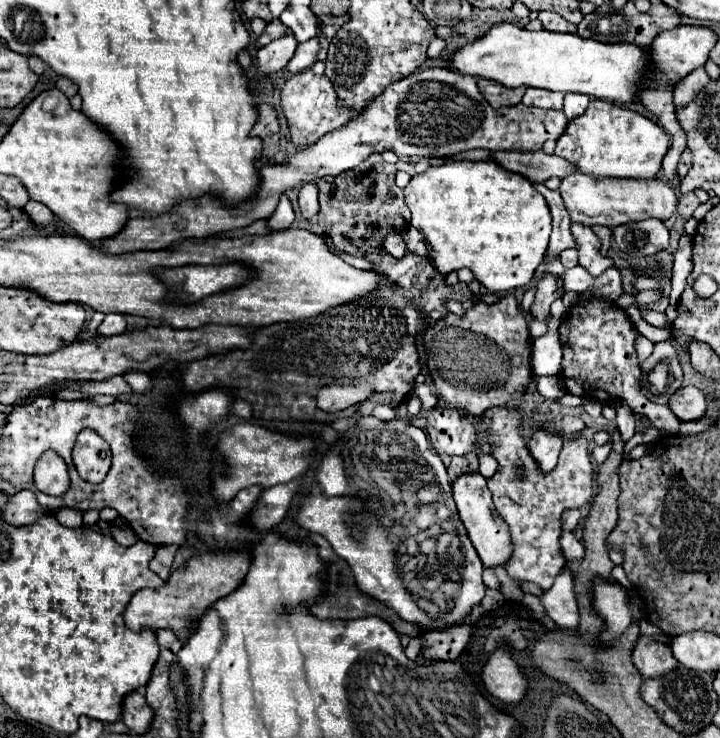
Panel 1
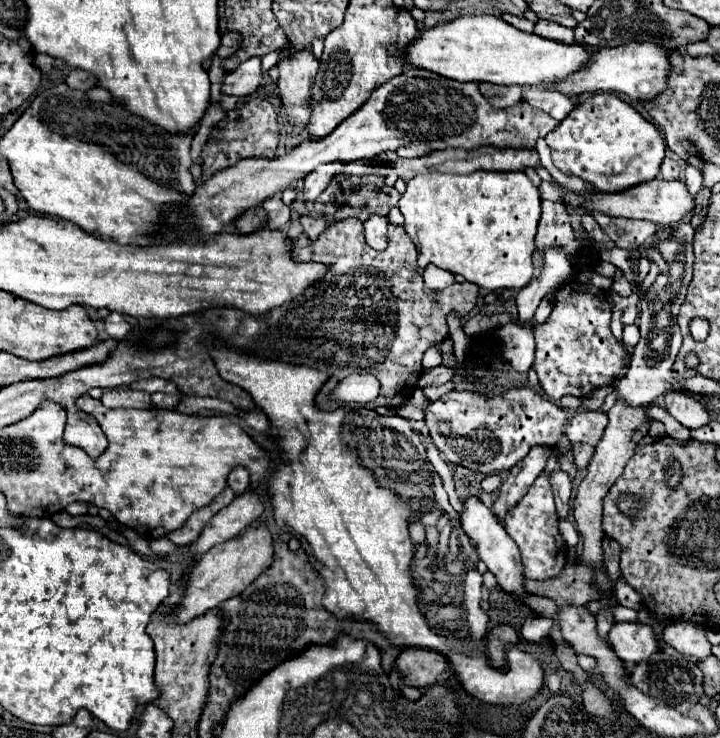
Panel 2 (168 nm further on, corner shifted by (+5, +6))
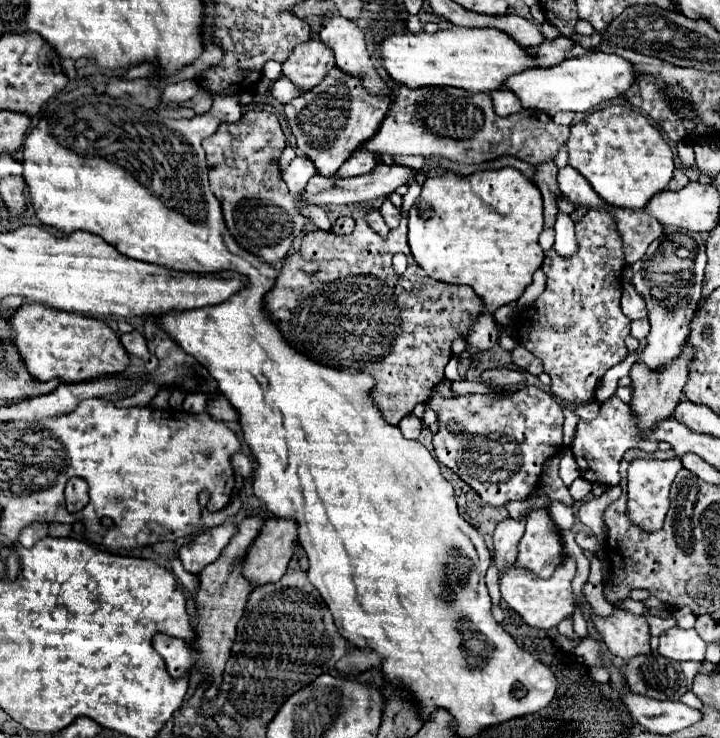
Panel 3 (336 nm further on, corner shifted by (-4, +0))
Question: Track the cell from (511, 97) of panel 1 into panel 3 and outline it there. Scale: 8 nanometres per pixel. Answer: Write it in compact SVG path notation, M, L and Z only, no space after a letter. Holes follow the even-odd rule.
M501 89L501 91L491 91L491 99L493 99L493 107L495 107L495 113L501 115L501 117L507 117L507 115L513 115L513 113L519 113L523 107L521 107L521 101L517 99L517 95L509 89Z

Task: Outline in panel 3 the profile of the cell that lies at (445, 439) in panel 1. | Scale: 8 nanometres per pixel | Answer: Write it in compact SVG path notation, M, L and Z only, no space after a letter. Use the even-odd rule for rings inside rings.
M525 387L519 391L487 393L487 395L463 395L441 397L433 395L427 403L439 417L439 433L433 437L435 457L439 463L455 471L465 483L469 483L485 503L505 505L507 501L523 501L537 485L543 463L561 451L563 443L563 409L549 393L537 387Z

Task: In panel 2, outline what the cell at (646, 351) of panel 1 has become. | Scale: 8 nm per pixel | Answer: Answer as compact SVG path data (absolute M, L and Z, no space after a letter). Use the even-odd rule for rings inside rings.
M628 325L628 327L624 327L624 345L626 345L626 349L628 351L632 351L634 349L634 345L636 345L636 341L640 339L640 331L638 331L638 327L636 325Z

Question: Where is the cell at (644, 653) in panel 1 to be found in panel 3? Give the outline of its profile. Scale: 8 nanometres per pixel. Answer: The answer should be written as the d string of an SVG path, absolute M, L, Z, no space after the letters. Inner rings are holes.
M615 609L615 613L605 619L593 615L593 621L607 649L613 655L621 657L623 661L651 653L651 645L649 645L651 635L645 617L633 615L623 609Z

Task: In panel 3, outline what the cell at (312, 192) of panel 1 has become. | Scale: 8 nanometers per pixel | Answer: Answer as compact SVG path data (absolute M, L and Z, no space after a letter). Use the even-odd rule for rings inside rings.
M353 153L339 169L337 175L333 175L331 179L349 179L349 177L357 177L357 175L365 175L369 171L373 171L373 167L377 165L377 157L371 153Z

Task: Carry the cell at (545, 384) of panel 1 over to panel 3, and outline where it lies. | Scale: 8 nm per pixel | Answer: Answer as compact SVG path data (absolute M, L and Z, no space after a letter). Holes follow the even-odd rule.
M559 213L555 223L555 245L553 249L559 255L573 255L577 253L577 239L575 239L575 223L569 215Z

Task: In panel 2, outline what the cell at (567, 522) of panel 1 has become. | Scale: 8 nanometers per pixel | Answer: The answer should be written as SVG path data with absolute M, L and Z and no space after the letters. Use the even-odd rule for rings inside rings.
M554 471L550 475L550 485L552 485L552 493L554 493L554 501L556 501L556 511L560 519L568 517L568 501L570 501L570 493L572 493L572 481L564 471Z

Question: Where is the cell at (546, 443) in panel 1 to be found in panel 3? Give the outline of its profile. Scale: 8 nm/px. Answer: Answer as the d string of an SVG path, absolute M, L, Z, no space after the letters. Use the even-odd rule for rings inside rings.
M525 515L519 519L507 517L495 527L493 545L495 545L495 557L493 563L499 567L499 573L505 565L513 563L517 559L517 545L525 531Z

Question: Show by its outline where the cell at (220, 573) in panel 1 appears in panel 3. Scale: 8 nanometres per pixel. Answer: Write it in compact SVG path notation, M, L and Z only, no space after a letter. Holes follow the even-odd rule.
M271 517L261 527L241 561L243 577L253 585L275 583L283 577L289 559L293 557L293 543L297 541L297 527L289 519Z

